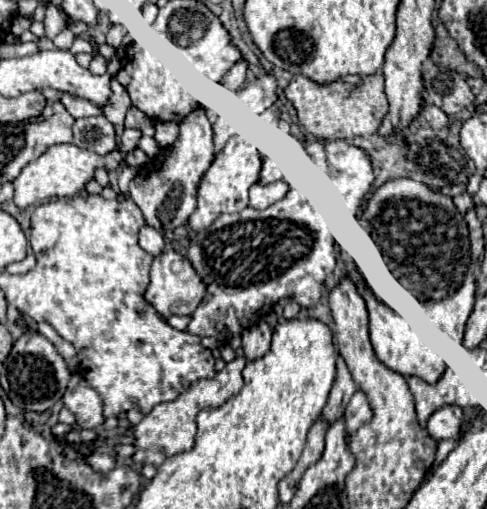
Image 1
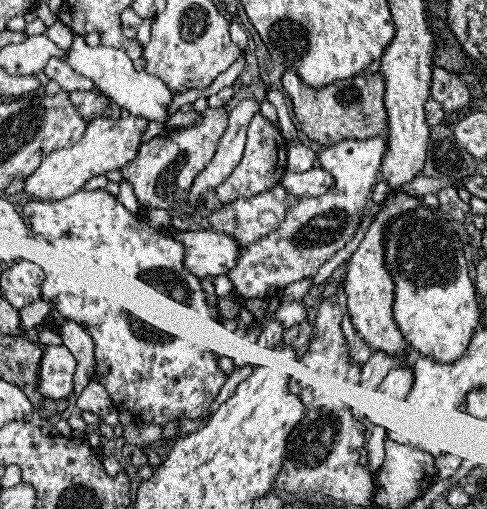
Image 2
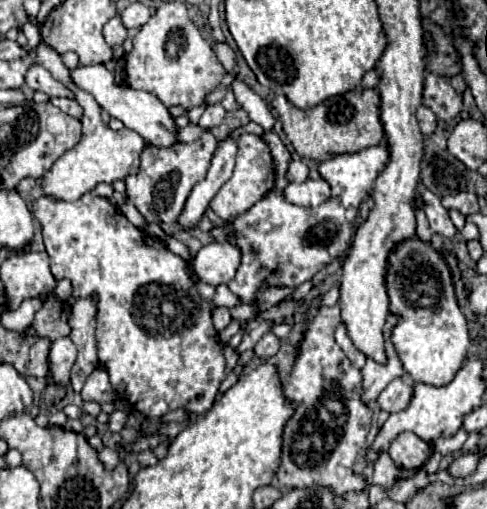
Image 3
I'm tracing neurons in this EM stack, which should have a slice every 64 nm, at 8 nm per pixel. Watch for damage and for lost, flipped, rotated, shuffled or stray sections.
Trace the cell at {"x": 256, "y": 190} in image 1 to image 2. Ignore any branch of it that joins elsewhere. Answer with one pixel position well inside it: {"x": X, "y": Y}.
{"x": 316, "y": 183}

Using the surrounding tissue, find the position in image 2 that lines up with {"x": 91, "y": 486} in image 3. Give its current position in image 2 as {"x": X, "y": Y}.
{"x": 92, "y": 497}

